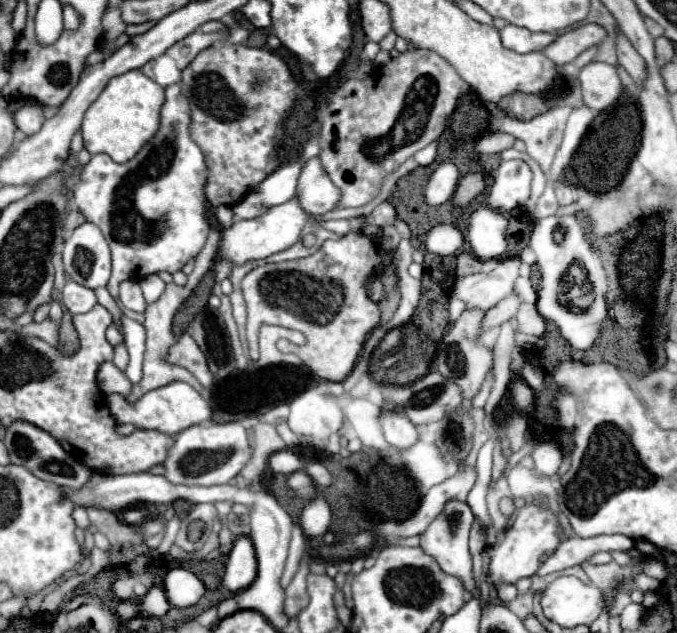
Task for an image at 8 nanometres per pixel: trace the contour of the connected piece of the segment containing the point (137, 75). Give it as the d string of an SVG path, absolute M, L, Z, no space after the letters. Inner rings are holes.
M139 69L113 77L85 113L81 125L85 149L91 155L107 153L117 163L133 159L141 151L141 147L149 143L157 133L163 103L165 103L165 89L157 85L153 79L145 77Z

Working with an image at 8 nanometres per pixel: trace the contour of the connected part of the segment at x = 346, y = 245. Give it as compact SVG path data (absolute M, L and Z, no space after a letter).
M349 231L335 241L327 241L315 255L305 259L255 267L241 281L247 303L249 345L255 343L257 327L263 323L297 329L307 339L297 355L317 377L327 381L343 381L351 373L365 337L379 325L379 307L369 297L369 283L383 273L385 259L381 241L363 231Z

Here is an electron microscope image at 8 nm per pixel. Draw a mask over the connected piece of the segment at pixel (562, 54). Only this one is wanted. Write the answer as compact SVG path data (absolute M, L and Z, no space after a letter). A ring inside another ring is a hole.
M589 23L589 25L583 25L579 29L559 35L559 39L555 43L551 43L547 49L543 49L543 53L555 65L565 65L565 63L573 61L585 49L601 43L605 37L607 37L607 31L601 25Z

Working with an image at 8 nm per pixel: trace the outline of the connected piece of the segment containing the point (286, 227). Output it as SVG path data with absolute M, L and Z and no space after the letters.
M291 197L289 201L281 203L281 205L273 205L267 207L263 211L263 215L255 217L255 219L245 219L245 221L235 221L229 229L221 231L221 243L217 249L217 255L221 259L229 259L235 265L241 265L245 261L251 259L265 259L273 253L285 251L291 245L295 245L299 241L301 229L305 227L305 223L311 219L311 215L299 205L297 197Z

